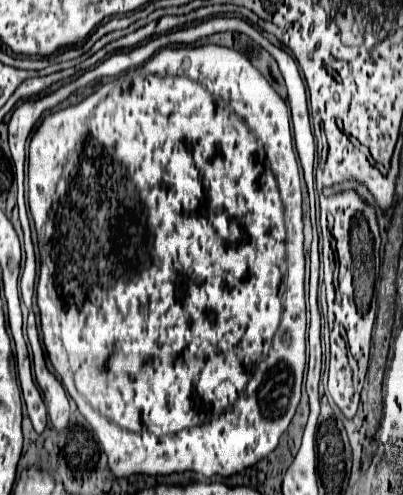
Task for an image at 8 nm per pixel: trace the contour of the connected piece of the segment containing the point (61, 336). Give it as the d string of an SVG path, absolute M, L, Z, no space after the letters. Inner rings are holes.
M204 44L204 46L162 48L150 58L148 65L146 64L147 62L136 70L130 70L114 78L112 82L114 90L110 90L108 84L99 85L96 92L84 98L80 104L46 114L42 124L32 134L30 168L28 168L28 206L32 210L32 218L34 218L36 232L38 232L40 274L36 284L36 302L40 310L40 334L42 334L46 354L54 366L56 375L60 376L66 392L76 403L94 440L100 449L106 452L108 468L114 478L128 478L132 474L168 476L168 474L180 474L180 472L198 472L206 478L220 474L228 478L236 472L242 472L254 466L256 462L266 458L272 450L276 450L280 436L288 430L290 420L301 400L306 368L307 318L306 314L296 314L296 312L306 308L304 224L299 163L292 145L290 111L286 102L278 96L278 92L268 84L268 80L252 66L250 58L226 46ZM278 186L284 188L286 222L284 222L284 204L282 204ZM244 388L246 388L246 394L238 398ZM146 432L156 438L142 438ZM180 432L182 432L182 436L178 438L180 442L160 442L164 436L176 436Z

